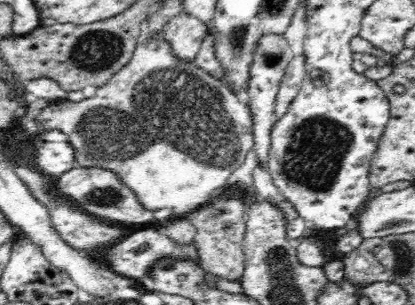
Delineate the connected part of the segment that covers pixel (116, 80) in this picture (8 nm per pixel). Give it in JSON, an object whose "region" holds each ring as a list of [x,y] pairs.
{"region":[[[163,32],[157,33],[150,39],[145,39],[143,43],[139,43],[131,60],[119,72],[116,72],[109,79],[109,82],[98,87],[96,96],[83,99],[80,102],[73,102],[68,99],[51,101],[50,105],[40,110],[35,120],[40,128],[60,130],[67,134],[69,143],[75,148],[75,162],[78,163],[79,167],[105,168],[115,172],[119,179],[123,181],[123,184],[131,187],[132,192],[135,193],[135,197],[139,199],[139,204],[143,205],[143,208],[151,212],[163,210],[163,208],[174,209],[175,213],[171,216],[171,220],[185,218],[187,214],[205,206],[213,198],[219,196],[219,193],[223,191],[227,184],[227,178],[241,166],[246,155],[253,147],[253,119],[251,119],[251,109],[249,109],[247,102],[240,102],[234,91],[223,80],[206,73],[205,70],[195,65],[194,61],[183,62],[177,60],[177,57],[171,53],[169,43],[163,40]]]}

